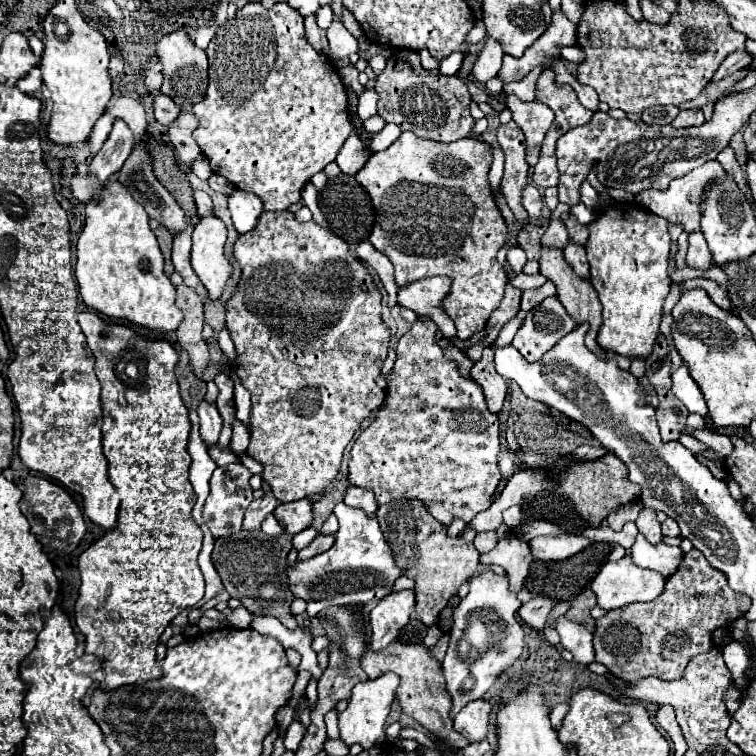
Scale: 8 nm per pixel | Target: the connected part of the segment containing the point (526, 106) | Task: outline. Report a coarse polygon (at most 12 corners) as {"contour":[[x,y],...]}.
{"contour":[[506,97],[512,119],[526,135],[534,167],[554,113],[540,101]]}

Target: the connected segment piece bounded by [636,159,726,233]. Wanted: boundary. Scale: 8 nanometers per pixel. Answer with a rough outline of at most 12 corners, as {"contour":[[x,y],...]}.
{"contour":[[710,159],[636,201],[686,233],[700,231],[704,191],[726,171]]}

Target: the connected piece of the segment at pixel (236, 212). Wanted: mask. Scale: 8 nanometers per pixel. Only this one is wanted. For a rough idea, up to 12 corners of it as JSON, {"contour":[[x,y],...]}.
{"contour":[[234,189],[228,209],[238,233],[254,229],[262,203],[248,191]]}

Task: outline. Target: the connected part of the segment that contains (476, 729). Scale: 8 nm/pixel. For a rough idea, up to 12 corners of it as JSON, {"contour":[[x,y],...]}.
{"contour":[[470,701],[454,729],[470,743],[488,735],[490,703]]}

